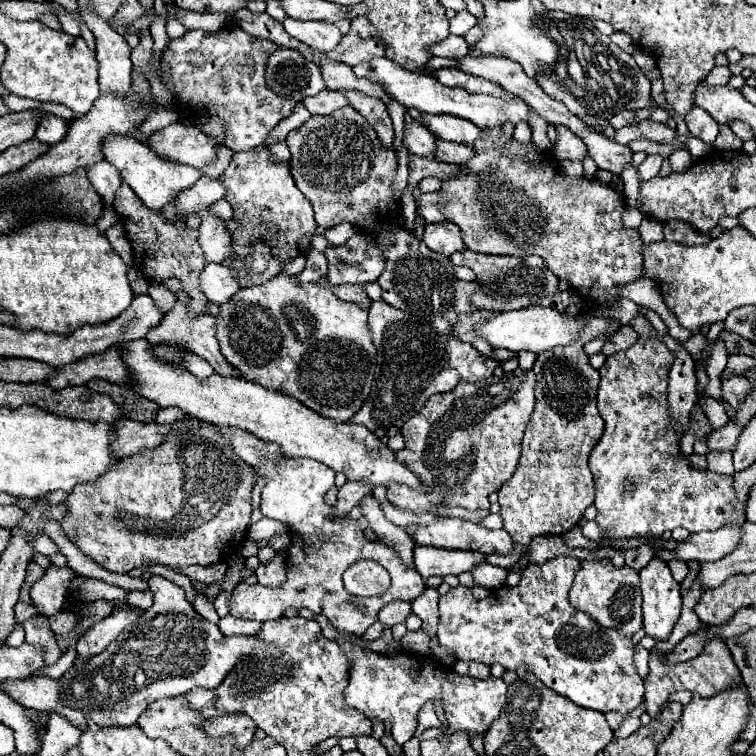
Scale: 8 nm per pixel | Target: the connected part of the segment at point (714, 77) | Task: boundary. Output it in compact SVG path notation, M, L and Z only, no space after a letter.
M716 66L708 76L706 76L706 84L708 86L722 86L722 84L728 84L728 80L732 78L732 72L730 72L730 68L728 66Z

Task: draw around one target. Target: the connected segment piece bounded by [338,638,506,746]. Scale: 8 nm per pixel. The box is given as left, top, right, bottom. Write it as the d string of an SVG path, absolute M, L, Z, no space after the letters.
M338 640L344 652L354 660L350 670L350 682L344 690L344 698L348 706L364 712L370 720L380 718L382 722L390 722L394 740L402 746L414 734L414 714L422 708L426 700L442 698L442 708L446 712L446 730L440 740L446 738L456 730L466 730L470 738L486 732L490 724L498 718L504 702L506 702L506 684L502 678L486 678L476 680L468 676L460 676L458 672L440 670L438 662L430 656L416 656L410 652L400 652L394 658L372 652L368 648L354 646L350 640Z

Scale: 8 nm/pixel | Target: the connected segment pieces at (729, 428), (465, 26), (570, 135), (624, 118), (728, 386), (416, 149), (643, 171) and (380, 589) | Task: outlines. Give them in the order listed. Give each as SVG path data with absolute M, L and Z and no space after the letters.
M730 422L724 428L714 430L712 434L708 434L706 444L708 444L710 450L734 450L734 444L736 444L740 432L742 432L742 428L736 426L734 422Z
M462 10L462 12L458 12L458 14L450 20L450 34L460 34L460 36L464 36L474 24L476 24L476 18L474 18L468 10Z
M560 124L554 126L556 128L556 142L552 144L552 152L558 160L562 158L568 158L568 160L582 160L586 156L586 148L584 148L584 142L574 134L574 132L568 132L568 128L560 128Z
M624 110L624 112L618 112L618 114L614 114L608 122L610 122L610 126L614 128L614 130L618 130L618 128L622 128L622 126L626 126L630 120L634 118L634 112L632 110Z
M732 375L730 378L722 382L723 399L732 406L738 408L750 394L752 386L744 376Z
M418 122L404 124L404 144L406 144L408 152L432 158L434 142L436 142L436 138L426 128L422 128L422 124L418 124Z
M660 154L648 156L648 158L638 166L638 176L640 176L640 180L650 180L650 178L654 178L654 176L658 174L662 162L664 162L664 156L660 156Z
M358 560L344 572L344 586L352 596L380 596L390 588L390 576L374 560Z

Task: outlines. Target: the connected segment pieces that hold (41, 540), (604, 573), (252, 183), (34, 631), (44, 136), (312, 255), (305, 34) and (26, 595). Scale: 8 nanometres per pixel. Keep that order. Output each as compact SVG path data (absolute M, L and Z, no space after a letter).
M36 534L30 542L34 544L34 552L38 552L38 554L52 556L52 554L58 552L58 546L56 546L56 544L46 536L46 534Z
M582 560L582 568L574 578L574 584L570 588L570 604L572 608L586 612L604 628L616 628L624 636L634 636L640 628L643 627L642 612L642 594L640 590L640 580L638 572L630 566L616 568L608 560Z
M266 146L260 148L250 148L246 152L236 152L228 164L228 168L224 170L224 174L220 176L226 194L224 198L230 202L232 210L234 210L234 220L240 224L240 234L244 236L246 228L248 232L254 230L254 250L234 250L230 258L226 258L222 264L234 270L234 276L238 280L238 284L242 288L248 286L256 286L256 284L264 284L270 278L278 276L284 270L284 264L288 264L292 258L308 252L310 246L302 246L302 240L306 238L308 244L318 228L316 220L314 220L314 212L312 212L312 204L306 200L306 196L302 196L302 192L296 188L292 174L290 174L290 166L288 162L276 162L272 160L272 154Z
M36 614L30 620L26 620L22 626L26 630L26 642L28 644L42 644L42 646L46 646L46 654L48 654L46 662L54 664L60 658L60 650L56 648L54 632L48 626L48 618Z
M44 114L38 120L36 138L46 144L58 144L68 132L68 122L64 118L58 118L54 114Z
M310 250L306 256L306 268L298 274L300 282L318 282L320 276L326 276L328 272L328 260L324 260L324 254L318 250Z
M286 18L282 26L292 38L308 44L312 50L318 52L334 50L342 40L342 32L328 22L300 22L300 20Z
M28 562L28 568L26 568L26 580L22 584L22 590L20 590L20 596L22 596L22 602L30 602L30 588L32 584L42 578L44 570L36 564L36 562Z

